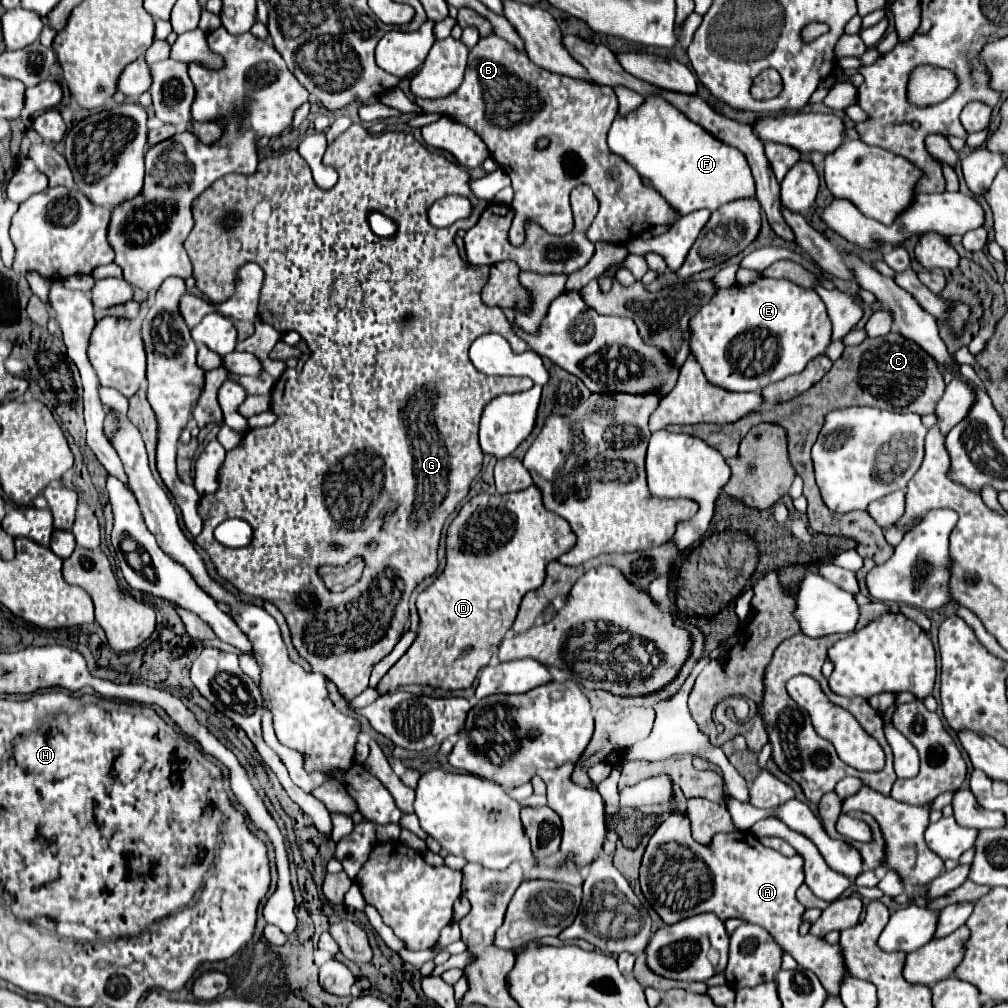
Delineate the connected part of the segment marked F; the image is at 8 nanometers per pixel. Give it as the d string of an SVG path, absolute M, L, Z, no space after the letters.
M646 97L644 105L632 115L616 117L608 131L608 147L634 167L642 179L650 179L652 187L678 215L696 209L716 211L724 203L756 197L746 157L736 147L724 145L704 127L690 121L662 97Z

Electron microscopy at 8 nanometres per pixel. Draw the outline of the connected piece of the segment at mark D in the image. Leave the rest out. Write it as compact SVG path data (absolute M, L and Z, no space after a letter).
M530 485L518 493L506 495L476 495L472 497L448 527L446 535L446 569L436 577L436 581L426 587L416 601L420 615L420 627L410 649L396 661L396 665L382 677L376 691L386 695L402 685L430 685L446 691L468 689L478 671L488 665L494 649L504 639L506 631L512 627L518 605L528 591L534 591L544 581L544 569L552 559L572 549L576 535L572 533L566 519L556 513L548 513L542 505L540 489Z

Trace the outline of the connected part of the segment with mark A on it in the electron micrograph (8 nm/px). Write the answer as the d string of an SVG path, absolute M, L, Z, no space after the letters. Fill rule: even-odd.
M670 815L648 841L642 861L640 887L650 907L666 925L674 925L700 913L714 913L722 921L742 919L764 927L776 943L798 961L800 967L816 973L828 993L838 995L840 981L846 977L840 961L840 947L828 945L822 937L798 935L804 907L796 901L794 893L802 883L804 873L800 855L784 857L764 847L750 831L718 833L708 845L702 845L692 839L688 817ZM666 845L676 845L680 851L684 849L684 855L692 861L692 867L668 867L666 861L670 861L676 851L666 851Z

